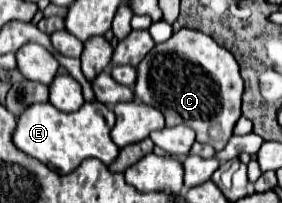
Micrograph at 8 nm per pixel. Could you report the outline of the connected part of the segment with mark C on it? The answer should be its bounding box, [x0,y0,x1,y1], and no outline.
[136,28,244,152]

